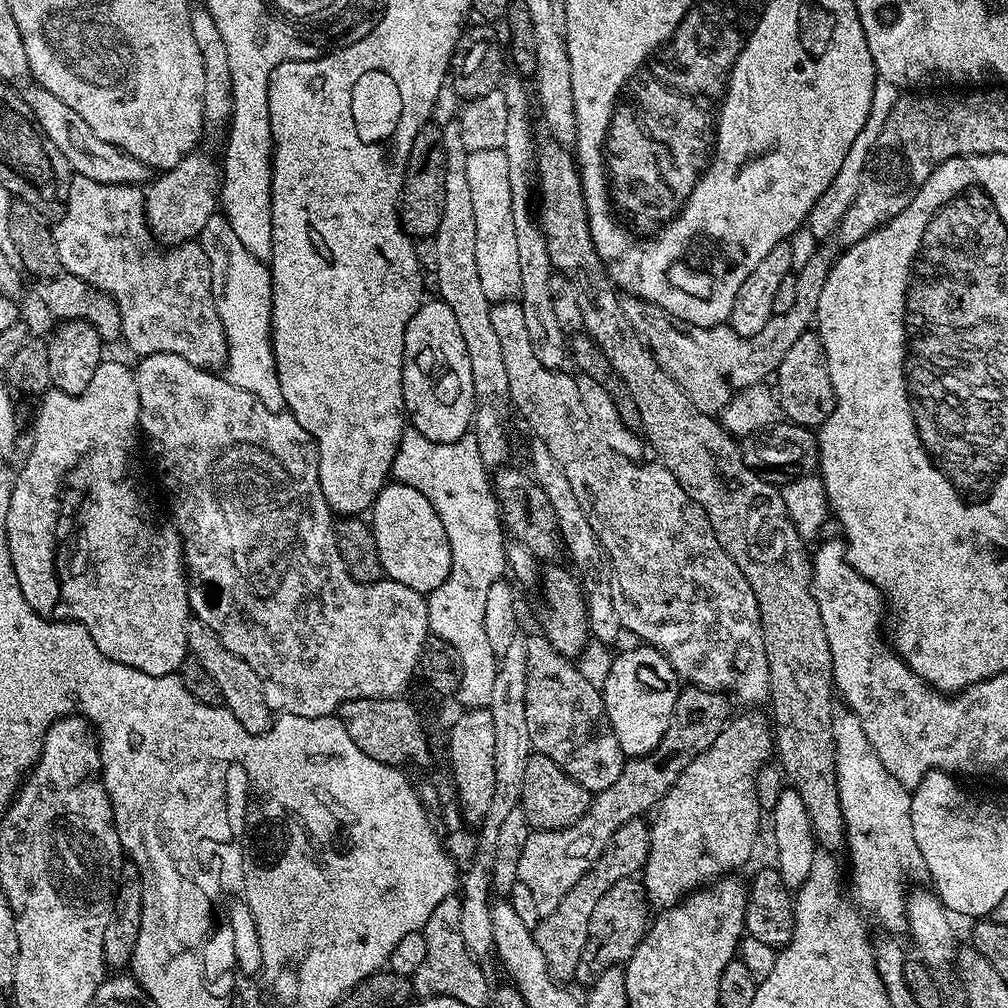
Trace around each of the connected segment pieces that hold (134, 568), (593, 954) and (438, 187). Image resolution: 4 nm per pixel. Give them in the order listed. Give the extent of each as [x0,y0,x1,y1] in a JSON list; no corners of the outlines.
[[6,358,192,676],[575,879,648,986],[400,122,446,238]]

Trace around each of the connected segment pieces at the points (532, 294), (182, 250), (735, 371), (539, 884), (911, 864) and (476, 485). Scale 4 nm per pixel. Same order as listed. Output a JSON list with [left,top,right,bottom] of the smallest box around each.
[[502,74,570,370],[52,175,228,370],[620,246,834,414],[518,686,734,918],[832,710,924,934],[390,426,506,708]]

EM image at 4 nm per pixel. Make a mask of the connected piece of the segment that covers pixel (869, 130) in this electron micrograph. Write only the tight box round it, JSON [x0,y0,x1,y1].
[806,79,898,242]

